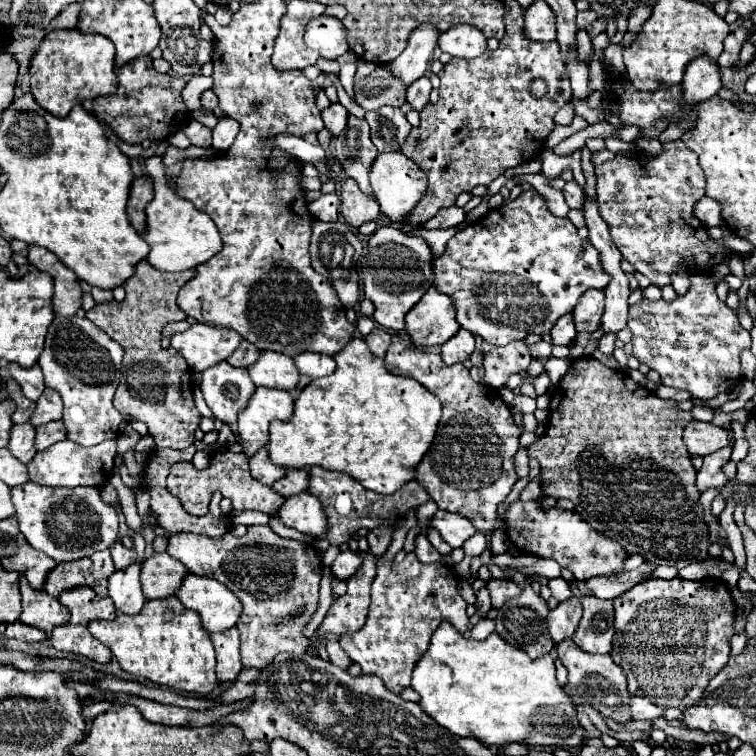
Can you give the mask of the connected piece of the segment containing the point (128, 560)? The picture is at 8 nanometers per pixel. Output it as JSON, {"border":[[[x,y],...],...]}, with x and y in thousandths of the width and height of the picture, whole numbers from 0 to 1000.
{"border":[[[160,718],[147,724],[147,734],[149,734],[149,745],[152,745],[155,753],[165,753],[165,750],[171,750],[181,742],[181,731],[176,726],[168,726]]]}

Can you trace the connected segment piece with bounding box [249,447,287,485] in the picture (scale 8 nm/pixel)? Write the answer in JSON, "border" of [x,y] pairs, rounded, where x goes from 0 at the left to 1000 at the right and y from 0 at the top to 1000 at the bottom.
{"border":[[[348,591],[348,597],[343,597],[343,602],[332,604],[329,615],[332,615],[332,628],[340,636],[345,636],[348,642],[361,642],[366,634],[377,631],[377,626],[380,626],[374,618],[366,618],[358,612],[351,591]]]}

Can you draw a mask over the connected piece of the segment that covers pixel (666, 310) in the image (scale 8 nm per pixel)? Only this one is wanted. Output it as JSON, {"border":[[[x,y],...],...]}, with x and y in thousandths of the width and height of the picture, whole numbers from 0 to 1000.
{"border":[[[914,364],[914,380],[909,390],[896,393],[893,398],[856,398],[851,396],[845,403],[832,409],[829,433],[837,440],[835,470],[853,480],[858,488],[874,496],[874,507],[882,512],[896,512],[911,517],[922,528],[943,528],[951,520],[970,517],[980,507],[978,491],[978,470],[980,464],[993,459],[993,443],[980,433],[975,417],[951,398],[946,388],[946,372],[938,364]]]}

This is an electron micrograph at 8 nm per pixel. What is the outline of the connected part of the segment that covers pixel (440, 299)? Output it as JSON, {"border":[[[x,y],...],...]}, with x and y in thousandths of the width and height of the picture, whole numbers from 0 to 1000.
{"border":[[[573,377],[557,398],[541,411],[536,438],[554,456],[586,456],[610,433],[602,422],[602,403],[594,390],[581,388]]]}

